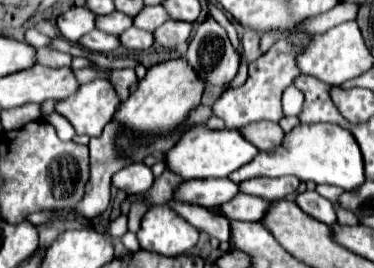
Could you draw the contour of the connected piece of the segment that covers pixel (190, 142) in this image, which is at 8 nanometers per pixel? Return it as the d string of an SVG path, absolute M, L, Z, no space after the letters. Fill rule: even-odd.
M206 126L190 128L182 134L178 144L166 152L168 170L176 172L186 180L204 180L204 178L226 178L240 166L252 162L258 156L258 148L248 142L238 130L208 130Z

